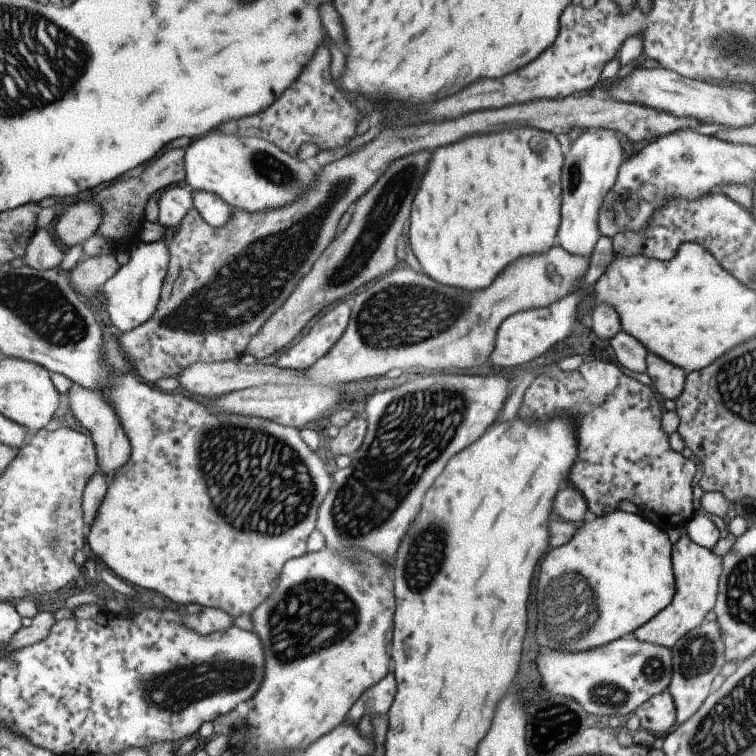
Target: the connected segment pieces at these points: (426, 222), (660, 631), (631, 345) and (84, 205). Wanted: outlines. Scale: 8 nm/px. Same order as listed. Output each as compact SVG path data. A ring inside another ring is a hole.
M533 127L463 138L437 148L417 186L409 213L407 240L425 276L457 288L487 288L511 262L551 248L560 221L563 150L555 135Z
M681 527L679 540L671 545L670 559L671 572L675 578L675 592L671 602L655 614L649 622L645 622L631 632L631 636L637 638L637 642L663 646L663 648L668 649L679 638L683 638L689 630L697 628L704 621L705 614L712 610L721 572L721 557L715 556L711 550L691 542L684 527Z
M619 330L611 340L609 344L615 353L615 358L623 368L627 368L634 373L645 373L646 366L644 356L646 353L645 348L635 340L631 338L623 330Z
M91 198L84 199L71 203L53 226L53 236L63 246L81 244L95 233L101 224L101 206Z

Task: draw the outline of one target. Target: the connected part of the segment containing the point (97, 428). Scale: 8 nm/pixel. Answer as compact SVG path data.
M70 383L71 385L65 395L69 409L75 420L89 432L96 452L97 470L108 480L129 460L130 442L123 432L117 416L115 416L115 410L111 408L111 402L107 402L107 398L103 398L103 394L97 394L95 390L87 390L83 386Z

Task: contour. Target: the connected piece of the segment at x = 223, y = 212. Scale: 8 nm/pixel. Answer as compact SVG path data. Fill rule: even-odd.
M190 189L192 207L209 226L223 226L231 218L232 206L223 202L219 196L203 190Z

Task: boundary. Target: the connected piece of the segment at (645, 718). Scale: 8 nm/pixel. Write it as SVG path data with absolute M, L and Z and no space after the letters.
M667 690L655 694L639 704L634 710L640 722L640 728L650 734L667 734L676 725L673 700Z

